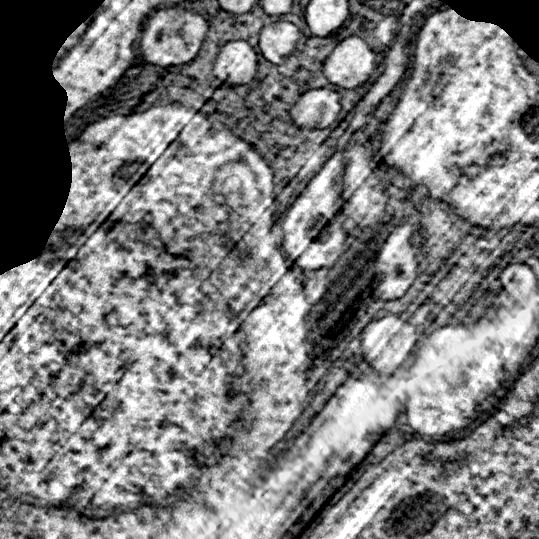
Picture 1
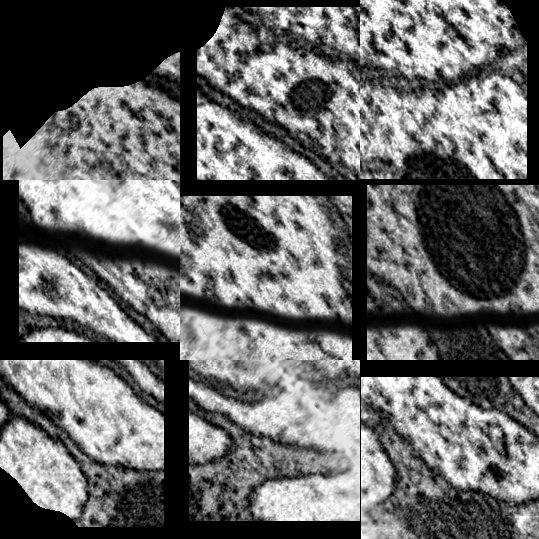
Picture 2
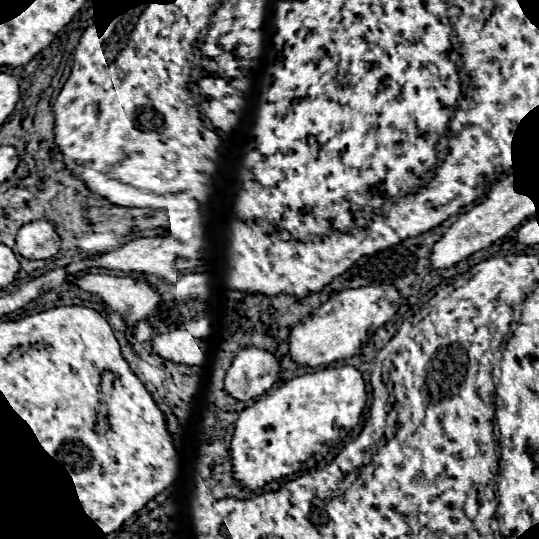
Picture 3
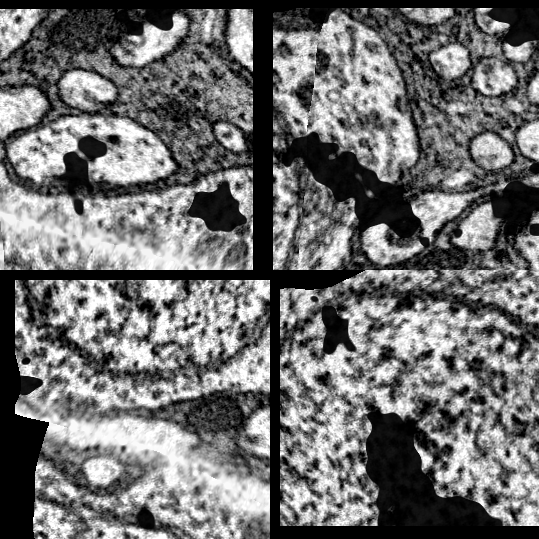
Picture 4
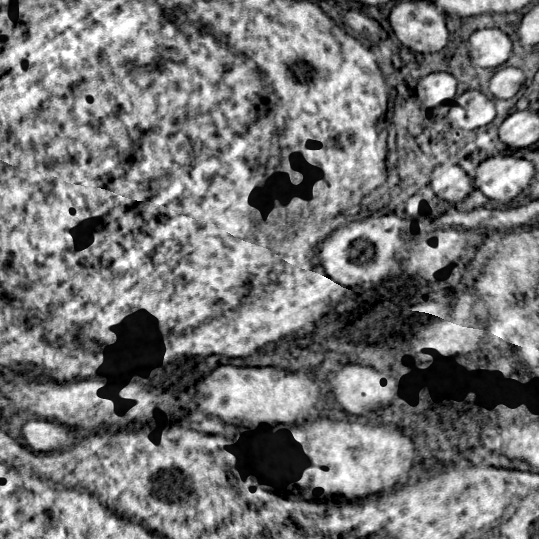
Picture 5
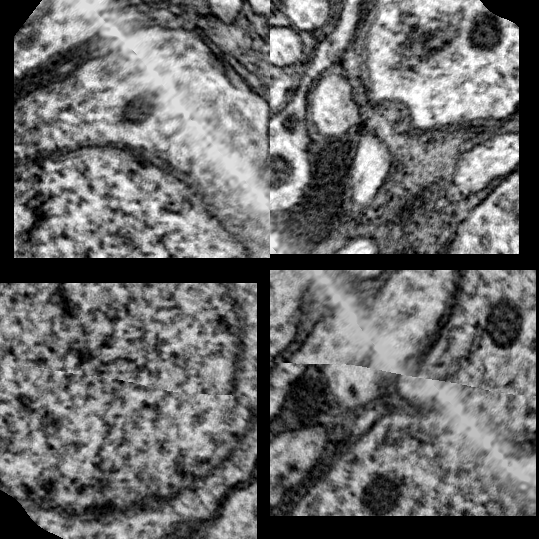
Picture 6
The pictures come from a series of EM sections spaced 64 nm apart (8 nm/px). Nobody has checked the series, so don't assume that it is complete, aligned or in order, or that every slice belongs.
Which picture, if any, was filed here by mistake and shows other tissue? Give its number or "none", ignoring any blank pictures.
2

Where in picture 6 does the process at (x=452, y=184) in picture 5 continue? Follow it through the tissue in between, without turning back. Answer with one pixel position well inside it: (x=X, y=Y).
(x=280, y=46)

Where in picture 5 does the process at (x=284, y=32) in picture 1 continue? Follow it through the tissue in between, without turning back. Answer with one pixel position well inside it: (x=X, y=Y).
(x=472, y=110)

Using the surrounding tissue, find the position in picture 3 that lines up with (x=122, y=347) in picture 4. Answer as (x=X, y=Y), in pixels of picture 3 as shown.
(x=413, y=158)

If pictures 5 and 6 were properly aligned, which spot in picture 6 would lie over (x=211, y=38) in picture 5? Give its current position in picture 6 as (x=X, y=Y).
(x=49, y=162)

